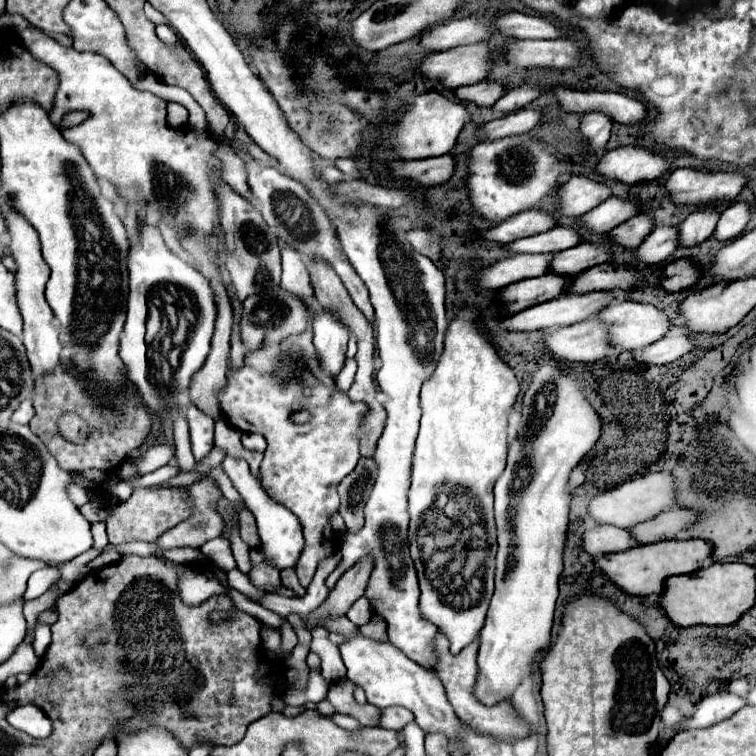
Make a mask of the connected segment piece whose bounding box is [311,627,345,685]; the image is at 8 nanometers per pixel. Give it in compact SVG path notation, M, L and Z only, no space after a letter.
M315 627L311 631L313 641L311 641L311 651L315 651L321 657L321 675L329 685L335 685L337 681L345 679L345 665L341 661L337 645L333 645L327 635L329 631L323 627Z

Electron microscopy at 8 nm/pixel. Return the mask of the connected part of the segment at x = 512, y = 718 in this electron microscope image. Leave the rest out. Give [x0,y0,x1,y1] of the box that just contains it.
[433,631,531,741]

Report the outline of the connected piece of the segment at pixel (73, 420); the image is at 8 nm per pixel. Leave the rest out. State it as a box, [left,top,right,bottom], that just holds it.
[59,413,89,443]

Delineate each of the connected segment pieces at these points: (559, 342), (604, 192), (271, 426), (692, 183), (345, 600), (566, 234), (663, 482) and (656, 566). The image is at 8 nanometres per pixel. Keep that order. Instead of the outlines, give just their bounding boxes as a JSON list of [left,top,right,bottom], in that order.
[[545,319,619,363],[557,175,611,217],[217,331,367,585],[665,169,747,203],[311,555,373,619],[507,227,581,253],[589,473,675,527],[595,539,713,595]]

